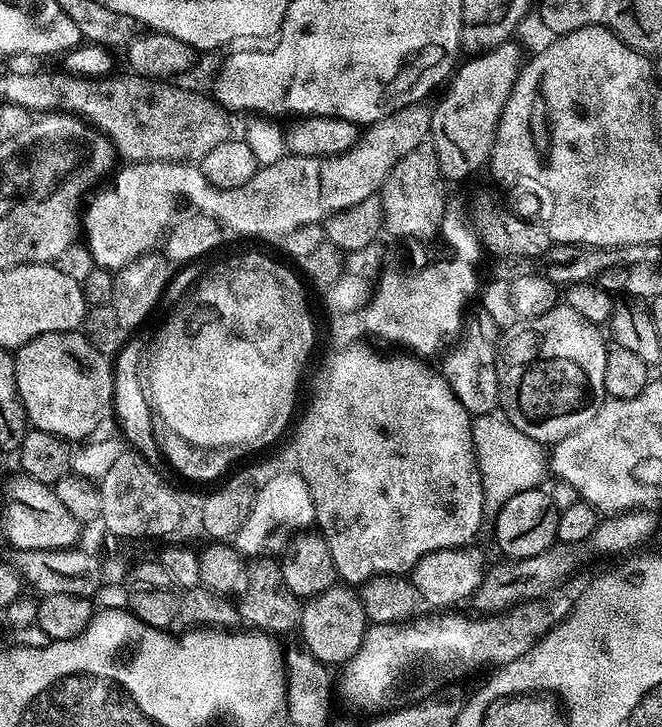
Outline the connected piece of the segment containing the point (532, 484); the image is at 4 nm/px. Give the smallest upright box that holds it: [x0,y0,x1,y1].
[472,411,550,513]

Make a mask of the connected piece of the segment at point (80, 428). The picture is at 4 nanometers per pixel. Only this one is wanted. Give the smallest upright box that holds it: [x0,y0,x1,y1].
[15,331,114,442]

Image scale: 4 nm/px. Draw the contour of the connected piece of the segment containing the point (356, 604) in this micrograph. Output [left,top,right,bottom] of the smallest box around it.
[298,586,370,666]

